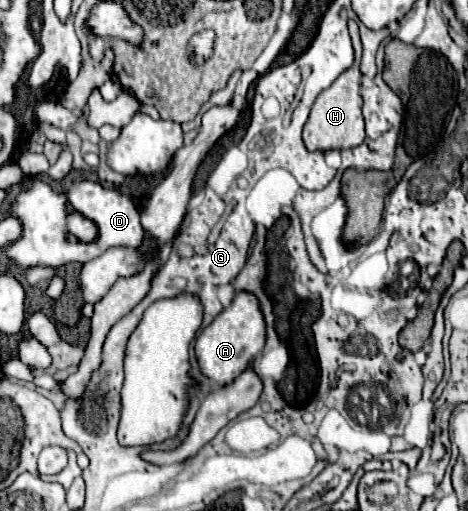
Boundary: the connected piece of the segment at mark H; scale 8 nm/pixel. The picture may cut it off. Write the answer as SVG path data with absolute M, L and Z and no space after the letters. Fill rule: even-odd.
M348 21L348 31L354 45L354 65L344 71L326 91L322 91L310 111L310 117L304 125L304 145L308 151L330 151L330 149L348 149L364 141L364 117L362 117L362 95L360 95L360 55L362 43L358 37L356 21Z

